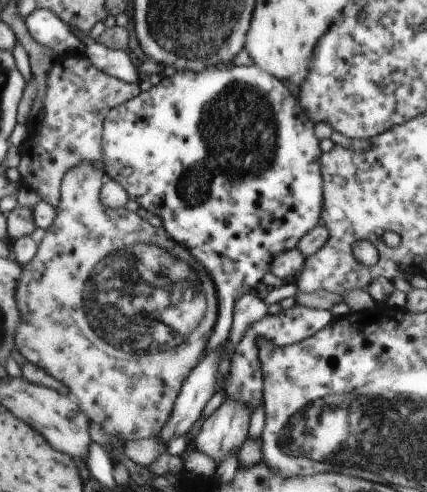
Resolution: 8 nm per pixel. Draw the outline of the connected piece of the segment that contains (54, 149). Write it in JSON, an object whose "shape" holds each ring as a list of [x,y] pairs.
{"shape":[[[76,53],[59,59],[58,64],[50,70],[50,76],[48,76],[48,92],[44,98],[46,116],[39,120],[38,133],[30,134],[30,138],[26,138],[21,146],[21,159],[18,168],[22,174],[24,187],[34,190],[42,201],[50,202],[57,207],[61,202],[61,186],[65,180],[66,172],[70,168],[76,168],[82,162],[90,162],[90,164],[100,162],[101,167],[105,170],[102,142],[105,136],[103,130],[106,117],[114,108],[128,102],[131,98],[136,98],[141,92],[139,82],[128,84],[124,80],[107,75],[96,68],[86,54]]]}

